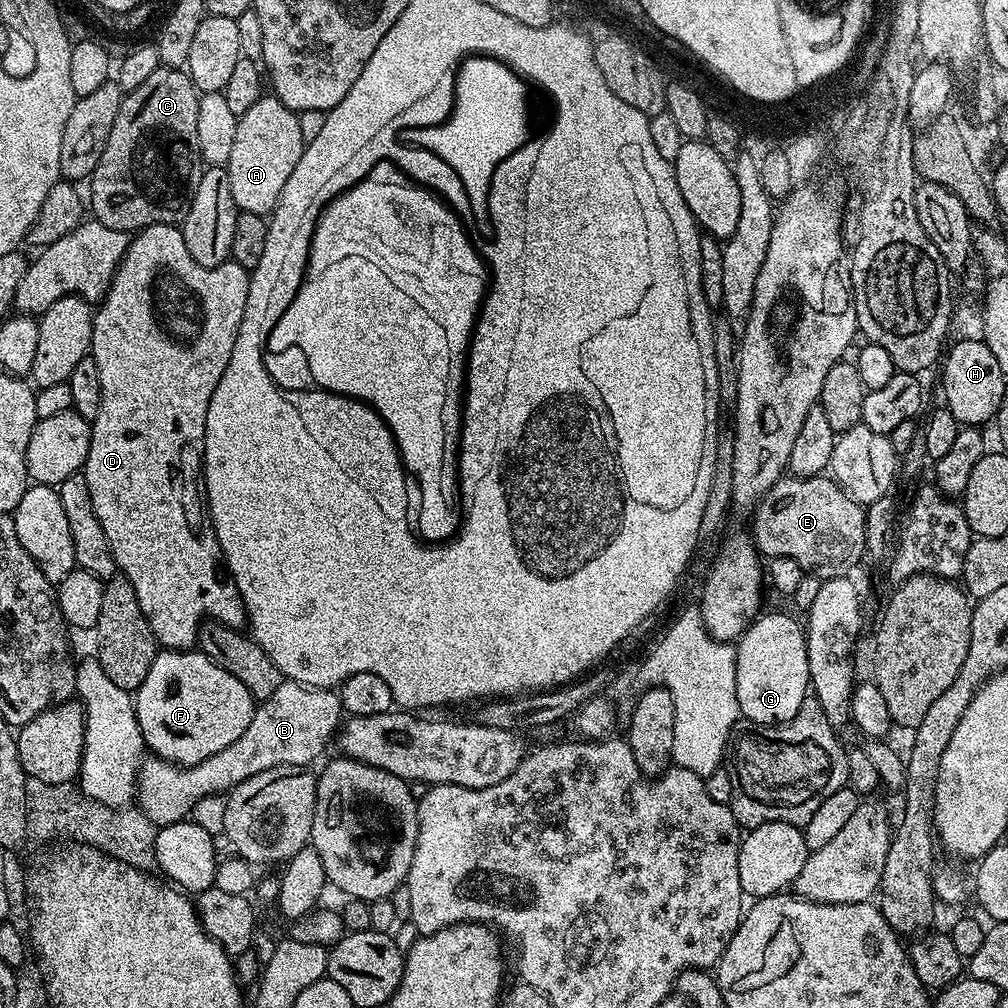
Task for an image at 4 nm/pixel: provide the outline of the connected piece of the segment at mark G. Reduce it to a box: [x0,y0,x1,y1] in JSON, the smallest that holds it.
[736,612,806,724]

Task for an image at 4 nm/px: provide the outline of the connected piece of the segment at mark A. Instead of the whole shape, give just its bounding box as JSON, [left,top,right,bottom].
[226,94,305,217]

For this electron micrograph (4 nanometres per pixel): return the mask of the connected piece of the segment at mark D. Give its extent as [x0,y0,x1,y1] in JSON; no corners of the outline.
[82,224,249,650]

